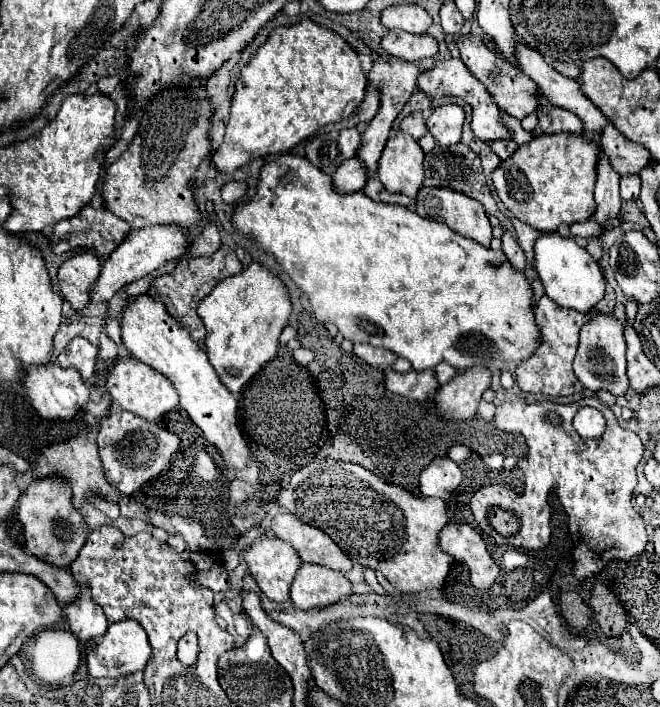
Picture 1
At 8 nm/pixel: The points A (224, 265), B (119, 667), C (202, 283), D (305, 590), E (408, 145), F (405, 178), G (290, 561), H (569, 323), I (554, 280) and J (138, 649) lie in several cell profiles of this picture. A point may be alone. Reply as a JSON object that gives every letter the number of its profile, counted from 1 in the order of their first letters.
{"A":1,"B":2,"C":1,"D":3,"E":4,"F":4,"G":5,"H":6,"I":7,"J":2}

